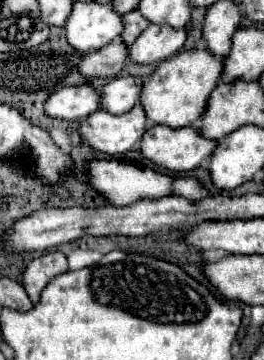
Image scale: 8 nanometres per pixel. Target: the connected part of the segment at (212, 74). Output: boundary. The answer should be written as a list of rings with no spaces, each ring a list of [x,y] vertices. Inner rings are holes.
[[[184,49],[174,57],[162,61],[158,69],[146,79],[140,101],[150,121],[168,127],[186,127],[196,125],[206,109],[206,97],[216,89],[222,75],[222,59],[216,59],[208,49]],[[170,117],[170,121],[168,121]],[[192,119],[196,119],[192,123]]]

